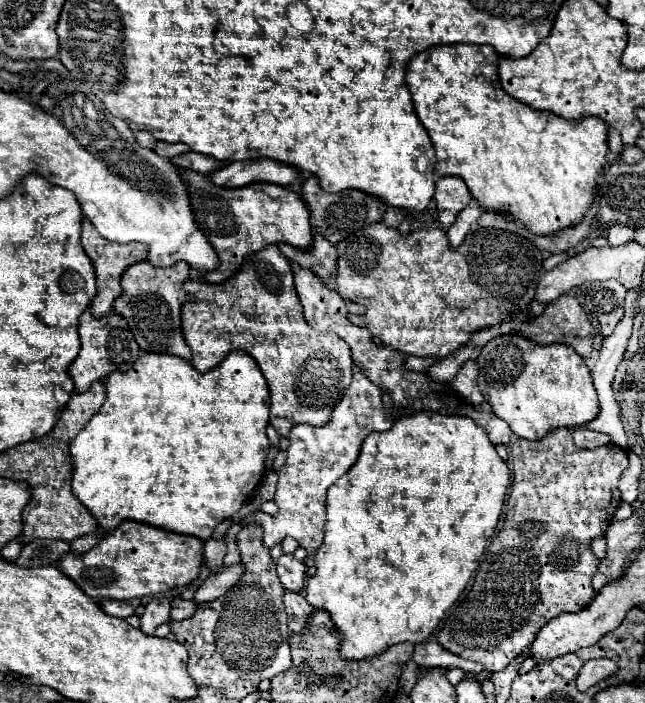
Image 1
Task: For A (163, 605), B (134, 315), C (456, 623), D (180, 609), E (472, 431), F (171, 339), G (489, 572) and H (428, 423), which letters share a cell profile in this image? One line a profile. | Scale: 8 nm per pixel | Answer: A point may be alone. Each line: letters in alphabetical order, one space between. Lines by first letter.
A
B F
C G
D
E H

